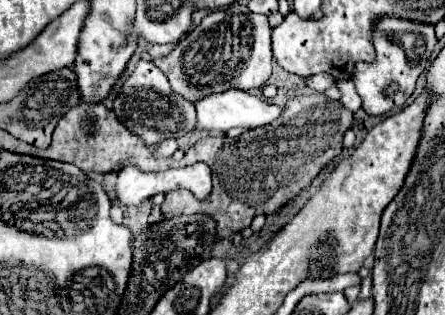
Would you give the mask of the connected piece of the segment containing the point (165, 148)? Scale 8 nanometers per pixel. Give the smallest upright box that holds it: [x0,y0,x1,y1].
[154,138,178,159]

